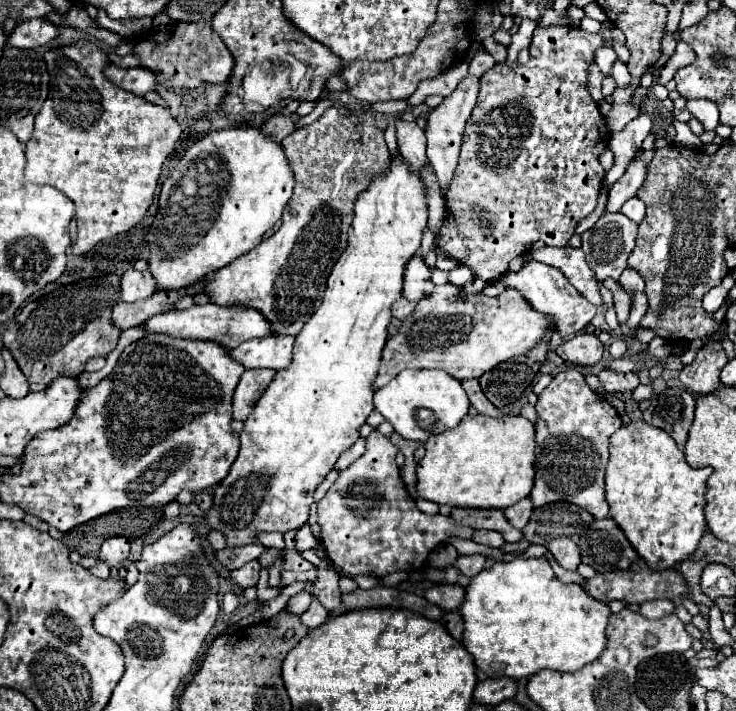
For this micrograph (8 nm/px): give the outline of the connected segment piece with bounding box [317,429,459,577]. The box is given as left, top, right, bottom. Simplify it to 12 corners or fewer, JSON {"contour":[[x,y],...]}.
{"contour":[[377,429],[317,503],[349,575],[417,571],[451,535]]}

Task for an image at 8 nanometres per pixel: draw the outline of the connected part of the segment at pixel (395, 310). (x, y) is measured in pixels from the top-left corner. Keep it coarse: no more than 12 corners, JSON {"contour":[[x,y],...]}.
{"contour":[[405,297],[391,305],[397,319],[409,317],[415,305]]}

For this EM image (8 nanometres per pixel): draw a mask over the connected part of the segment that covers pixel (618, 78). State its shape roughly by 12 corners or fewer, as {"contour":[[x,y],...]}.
{"contour":[[621,59],[613,63],[611,77],[619,87],[629,85],[629,71]]}

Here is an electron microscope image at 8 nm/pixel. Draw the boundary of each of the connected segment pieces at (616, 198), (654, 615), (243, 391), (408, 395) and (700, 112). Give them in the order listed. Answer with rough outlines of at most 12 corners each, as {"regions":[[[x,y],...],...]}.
{"regions":[[[643,150],[609,189],[607,213],[621,211],[635,197],[654,150]],[[669,599],[647,601],[639,607],[645,619],[671,615],[675,605]],[[245,371],[233,395],[233,417],[245,421],[275,371]],[[441,369],[401,371],[375,409],[425,443],[469,411],[461,381]],[[711,99],[687,101],[689,113],[705,131],[719,125],[719,109]]]}

